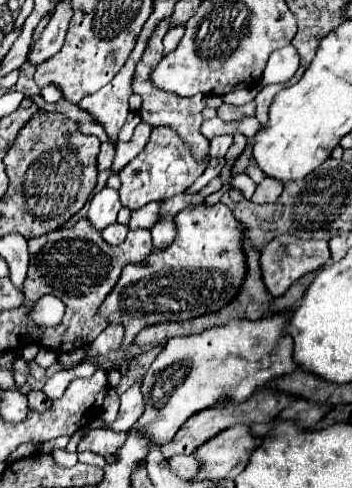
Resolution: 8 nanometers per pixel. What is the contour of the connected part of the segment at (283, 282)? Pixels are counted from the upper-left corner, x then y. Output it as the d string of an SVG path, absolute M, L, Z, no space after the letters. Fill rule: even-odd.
M283 233L279 237L275 237L273 241L269 241L265 245L265 249L261 249L261 273L263 273L263 281L267 291L273 297L283 295L299 277L303 277L305 273L311 273L319 267L323 267L327 261L331 259L329 253L329 245L327 241L301 241L289 233Z

